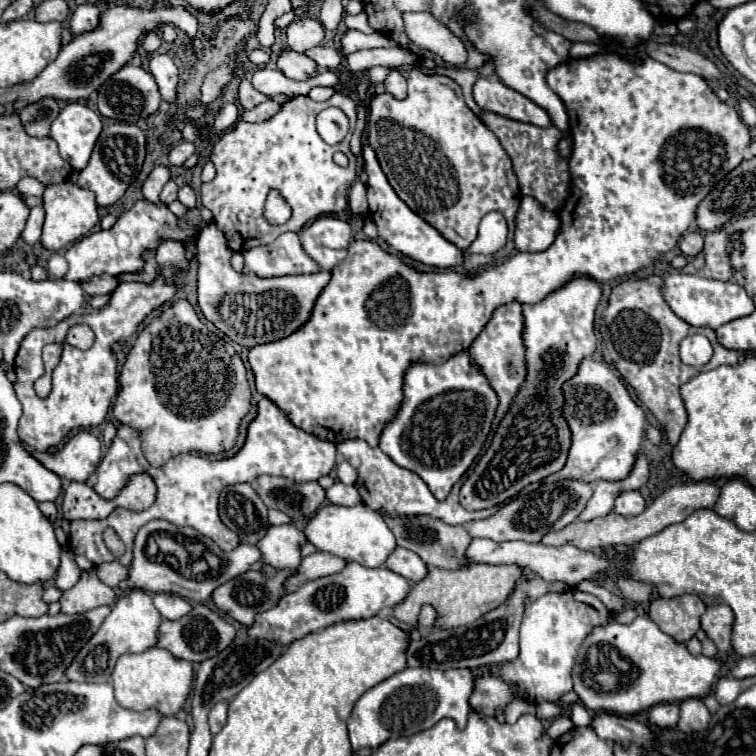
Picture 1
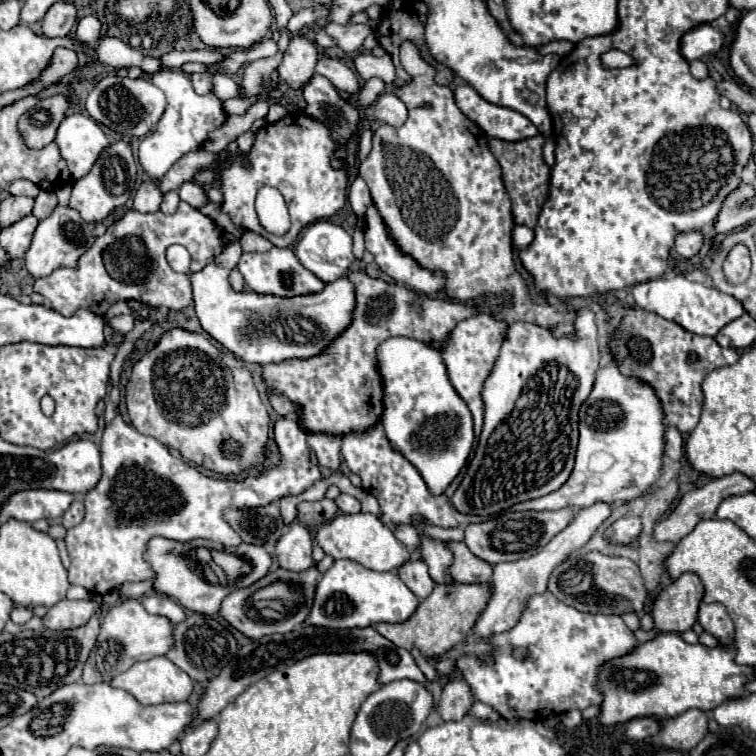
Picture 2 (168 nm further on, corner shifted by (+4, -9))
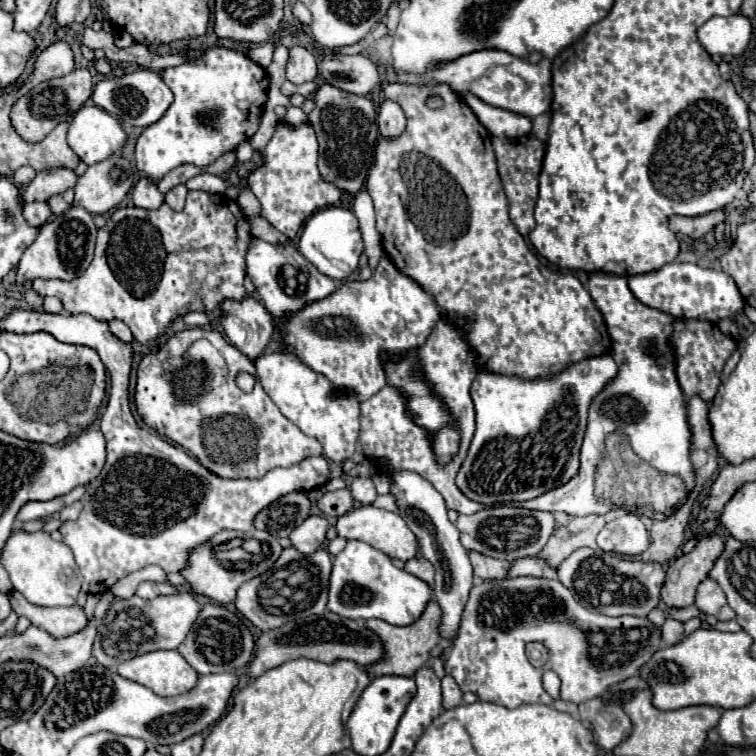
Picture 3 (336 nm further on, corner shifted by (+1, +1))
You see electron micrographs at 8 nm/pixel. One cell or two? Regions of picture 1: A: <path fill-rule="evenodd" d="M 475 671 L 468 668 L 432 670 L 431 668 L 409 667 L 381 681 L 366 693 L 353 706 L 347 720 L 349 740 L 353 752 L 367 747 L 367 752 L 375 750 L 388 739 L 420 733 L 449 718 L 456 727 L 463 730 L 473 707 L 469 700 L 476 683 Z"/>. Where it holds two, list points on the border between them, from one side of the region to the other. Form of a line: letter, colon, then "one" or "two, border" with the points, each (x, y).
A: one

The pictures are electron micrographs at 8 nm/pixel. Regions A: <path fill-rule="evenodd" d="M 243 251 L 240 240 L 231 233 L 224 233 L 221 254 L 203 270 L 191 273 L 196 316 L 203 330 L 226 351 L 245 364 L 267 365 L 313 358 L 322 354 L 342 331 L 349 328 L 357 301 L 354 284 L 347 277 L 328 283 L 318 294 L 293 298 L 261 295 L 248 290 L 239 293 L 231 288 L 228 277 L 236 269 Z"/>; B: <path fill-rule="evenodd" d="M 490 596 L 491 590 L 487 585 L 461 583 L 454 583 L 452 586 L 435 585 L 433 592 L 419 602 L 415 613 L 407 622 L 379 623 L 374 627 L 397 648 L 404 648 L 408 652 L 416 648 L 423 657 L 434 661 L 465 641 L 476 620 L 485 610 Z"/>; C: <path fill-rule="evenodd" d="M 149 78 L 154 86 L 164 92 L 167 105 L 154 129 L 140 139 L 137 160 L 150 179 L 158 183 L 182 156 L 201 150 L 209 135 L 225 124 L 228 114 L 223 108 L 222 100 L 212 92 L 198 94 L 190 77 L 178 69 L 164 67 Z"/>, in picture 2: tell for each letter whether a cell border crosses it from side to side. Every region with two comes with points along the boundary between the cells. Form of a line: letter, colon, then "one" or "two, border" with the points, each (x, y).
A: one
B: one
C: one

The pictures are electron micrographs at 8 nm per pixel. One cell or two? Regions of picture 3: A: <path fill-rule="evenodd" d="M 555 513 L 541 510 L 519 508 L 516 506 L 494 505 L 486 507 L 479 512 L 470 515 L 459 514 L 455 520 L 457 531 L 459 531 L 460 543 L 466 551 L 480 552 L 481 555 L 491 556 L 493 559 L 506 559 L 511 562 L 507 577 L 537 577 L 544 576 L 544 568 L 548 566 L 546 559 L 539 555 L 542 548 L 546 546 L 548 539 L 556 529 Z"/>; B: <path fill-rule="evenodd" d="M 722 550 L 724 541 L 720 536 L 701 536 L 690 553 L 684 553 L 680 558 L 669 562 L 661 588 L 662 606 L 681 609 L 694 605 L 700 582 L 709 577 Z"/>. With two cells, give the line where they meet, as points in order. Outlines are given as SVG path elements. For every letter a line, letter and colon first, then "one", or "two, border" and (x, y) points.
A: two, border (538, 555), (518, 557), (511, 563)
B: one

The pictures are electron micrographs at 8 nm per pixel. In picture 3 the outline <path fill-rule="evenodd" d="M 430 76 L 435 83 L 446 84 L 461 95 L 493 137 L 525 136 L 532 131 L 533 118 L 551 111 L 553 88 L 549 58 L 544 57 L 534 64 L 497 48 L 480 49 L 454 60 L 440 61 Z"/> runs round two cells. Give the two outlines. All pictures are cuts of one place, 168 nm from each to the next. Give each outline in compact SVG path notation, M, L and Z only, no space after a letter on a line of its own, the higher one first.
M497 48L480 49L464 53L454 60L440 61L431 71L430 76L435 83L450 86L458 95L471 92L486 104L517 114L525 114L531 119L551 111L553 88L549 58L544 57L534 64L527 58L513 56Z
M471 92L464 93L462 97L493 137L517 139L531 133L532 119L525 114L486 104Z

